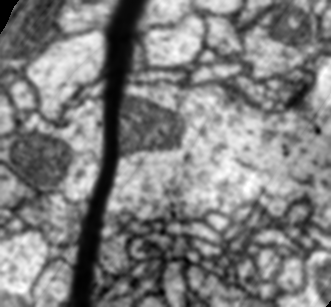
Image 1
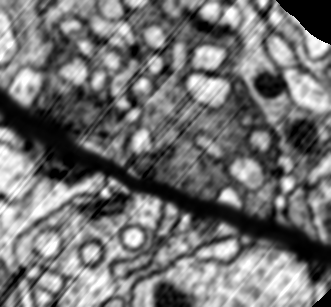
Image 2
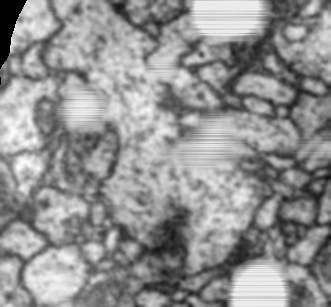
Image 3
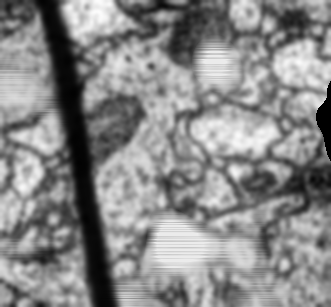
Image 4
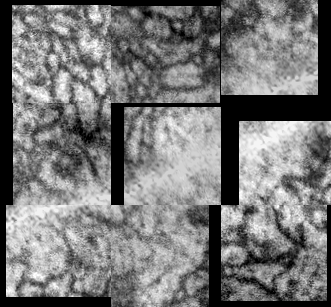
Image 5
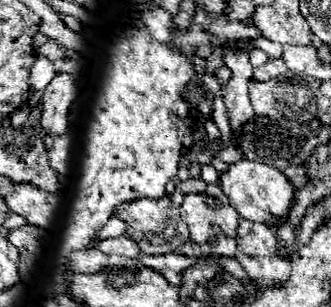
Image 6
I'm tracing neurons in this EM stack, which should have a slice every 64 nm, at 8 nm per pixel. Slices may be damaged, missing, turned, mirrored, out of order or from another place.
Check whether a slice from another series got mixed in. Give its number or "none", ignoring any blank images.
2

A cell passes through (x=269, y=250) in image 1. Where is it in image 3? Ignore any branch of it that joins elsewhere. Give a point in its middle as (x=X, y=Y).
(x=304, y=212)

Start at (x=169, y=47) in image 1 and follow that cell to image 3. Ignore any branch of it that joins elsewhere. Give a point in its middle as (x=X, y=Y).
(x=58, y=273)

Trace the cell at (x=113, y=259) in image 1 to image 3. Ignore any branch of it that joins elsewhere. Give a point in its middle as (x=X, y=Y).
(x=220, y=76)

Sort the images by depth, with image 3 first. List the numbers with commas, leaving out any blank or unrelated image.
3, 6, 5, 4, 1

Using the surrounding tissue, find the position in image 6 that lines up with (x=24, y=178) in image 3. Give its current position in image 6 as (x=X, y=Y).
(x=193, y=267)

